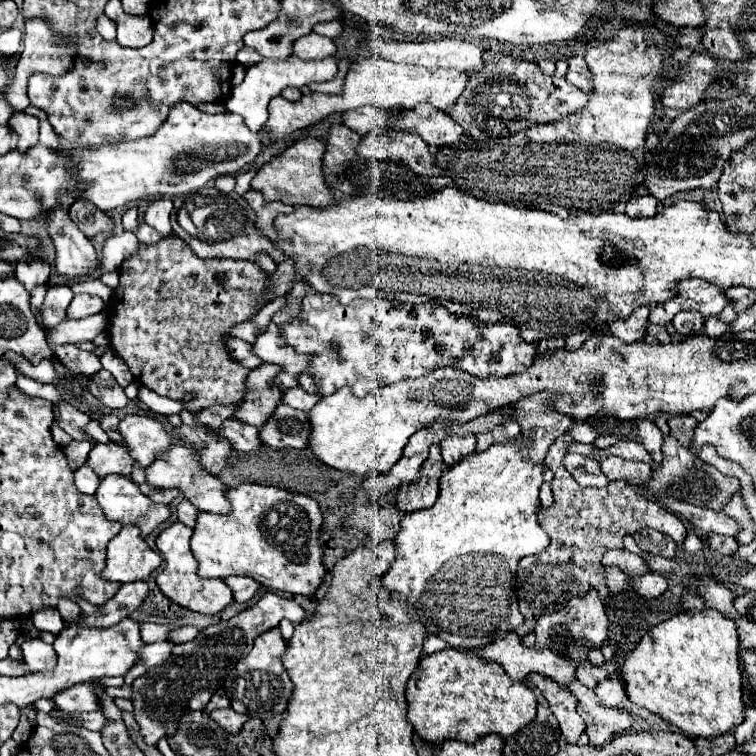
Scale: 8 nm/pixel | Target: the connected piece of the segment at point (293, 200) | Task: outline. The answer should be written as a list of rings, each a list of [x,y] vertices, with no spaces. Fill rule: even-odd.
[[[303,138],[297,140],[293,146],[271,158],[267,164],[263,164],[255,178],[251,180],[251,190],[257,190],[263,194],[265,202],[283,202],[291,206],[301,204],[313,204],[313,206],[325,206],[333,204],[333,196],[323,180],[321,172],[321,156],[325,152],[325,144],[319,138]]]

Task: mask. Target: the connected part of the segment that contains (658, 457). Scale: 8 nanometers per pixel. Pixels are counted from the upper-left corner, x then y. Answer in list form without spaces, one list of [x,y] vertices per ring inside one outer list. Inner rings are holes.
[[[639,420],[637,422],[637,428],[639,428],[639,438],[641,438],[641,444],[645,446],[645,450],[651,454],[653,462],[657,466],[661,466],[663,462],[663,454],[661,454],[661,444],[663,444],[663,434],[661,430],[653,424],[653,420]]]

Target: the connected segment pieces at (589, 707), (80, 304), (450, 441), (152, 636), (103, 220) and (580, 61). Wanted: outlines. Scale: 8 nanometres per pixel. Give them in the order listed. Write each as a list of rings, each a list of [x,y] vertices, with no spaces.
[[[569,684],[571,692],[577,696],[579,700],[579,714],[587,724],[587,736],[589,742],[595,746],[601,746],[605,742],[609,742],[613,738],[613,734],[619,734],[619,728],[625,730],[629,728],[629,724],[633,724],[633,716],[615,710],[615,708],[601,708],[601,704],[597,702],[597,698],[593,696],[593,692],[589,692],[589,688],[585,688],[583,684]]]
[[[75,294],[69,308],[67,308],[67,318],[71,320],[81,320],[91,314],[99,314],[101,310],[101,298],[91,296],[91,294]]]
[[[449,434],[443,442],[441,442],[441,456],[443,462],[447,466],[453,466],[455,462],[459,462],[461,458],[469,456],[475,452],[475,436],[457,436],[457,434]]]
[[[141,624],[139,630],[141,630],[141,640],[143,640],[145,644],[149,644],[149,642],[161,642],[161,640],[167,640],[167,634],[169,634],[169,630],[173,630],[173,626]]]
[[[77,200],[71,206],[69,216],[87,238],[93,238],[97,234],[109,234],[113,230],[113,220],[107,216],[107,212],[99,210],[89,200]]]
[[[581,55],[575,56],[569,60],[569,72],[565,76],[571,84],[575,84],[577,88],[581,88],[583,92],[589,92],[591,84],[589,84],[589,72],[585,68],[585,58]]]

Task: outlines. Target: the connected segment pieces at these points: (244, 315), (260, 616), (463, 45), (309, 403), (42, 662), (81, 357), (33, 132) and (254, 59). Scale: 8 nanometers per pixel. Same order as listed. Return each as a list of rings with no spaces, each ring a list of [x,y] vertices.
[[[171,236],[167,240],[159,240],[157,244],[139,244],[137,252],[133,256],[129,256],[127,260],[123,260],[123,264],[119,266],[119,286],[113,290],[113,296],[109,300],[109,306],[107,306],[107,318],[109,318],[109,324],[107,324],[107,336],[109,336],[109,346],[117,352],[117,356],[123,358],[123,362],[129,366],[131,374],[135,376],[135,380],[139,380],[143,386],[147,386],[149,390],[161,394],[161,396],[167,396],[171,400],[183,400],[185,392],[195,392],[197,396],[185,404],[189,412],[199,412],[203,408],[209,408],[213,404],[237,404],[243,396],[243,386],[245,386],[245,376],[247,376],[247,368],[243,368],[241,364],[233,362],[225,350],[225,338],[223,334],[239,324],[239,322],[245,322],[249,318],[255,316],[257,308],[263,304],[263,296],[269,294],[269,290],[265,290],[267,286],[267,274],[251,260],[197,260],[197,256],[193,256],[191,248],[177,236]]]
[[[267,592],[259,598],[259,602],[239,612],[231,620],[203,628],[197,634],[197,638],[173,648],[171,658],[165,660],[165,664],[149,668],[145,676],[139,676],[131,684],[131,702],[133,702],[133,716],[139,724],[139,734],[143,736],[145,744],[157,746],[161,738],[175,736],[181,712],[203,710],[211,700],[211,696],[223,686],[233,664],[253,648],[253,640],[259,634],[277,628],[283,618],[291,620],[293,624],[299,624],[307,616],[305,610],[293,600]]]
[[[443,38],[443,40],[429,40],[429,42],[383,42],[383,40],[373,40],[373,50],[385,60],[393,62],[403,62],[403,64],[415,64],[415,66],[425,66],[425,68],[455,68],[455,70],[481,70],[483,68],[483,48],[465,42],[465,40],[453,40],[453,38]]]
[[[289,388],[289,390],[283,390],[283,392],[285,394],[281,396],[281,402],[285,402],[287,406],[293,406],[293,408],[309,412],[309,408],[313,408],[313,404],[315,404],[315,396],[307,394],[301,388]]]
[[[39,638],[25,640],[25,642],[21,644],[21,650],[23,650],[25,664],[29,666],[31,672],[49,670],[49,668],[53,668],[53,664],[57,664],[57,654],[55,654],[53,646],[51,646],[51,644],[45,644],[45,642],[39,640]]]
[[[73,344],[51,346],[51,348],[57,354],[57,358],[65,364],[65,368],[69,368],[75,374],[91,378],[93,374],[97,374],[101,370],[101,362],[97,356],[93,356],[91,352],[83,352],[79,348],[75,348]]]
[[[15,114],[11,116],[11,128],[15,128],[17,136],[19,136],[19,152],[27,152],[29,148],[35,146],[39,140],[39,120],[35,116],[29,114]]]
[[[243,46],[236,55],[236,61],[247,68],[257,64],[260,60],[261,56],[253,48],[249,48],[249,46]]]

